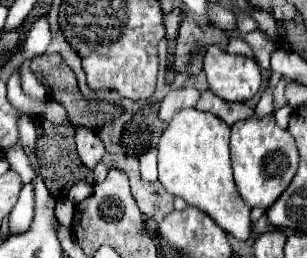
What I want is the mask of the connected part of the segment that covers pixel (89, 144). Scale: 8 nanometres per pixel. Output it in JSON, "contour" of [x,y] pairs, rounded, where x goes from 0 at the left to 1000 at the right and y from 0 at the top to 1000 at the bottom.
{"contour":[[[248,488],[248,566],[254,566],[254,605],[267,636],[287,651],[306,651],[339,605],[339,558],[306,504]]]}

